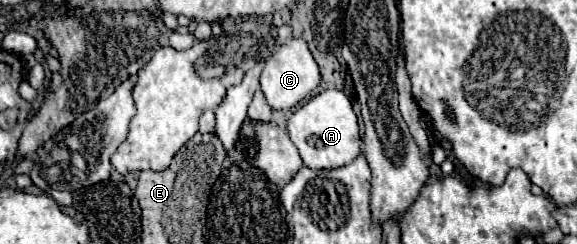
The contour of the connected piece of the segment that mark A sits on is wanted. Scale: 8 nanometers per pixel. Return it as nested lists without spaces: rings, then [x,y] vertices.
[[[325,89],[323,93],[315,95],[309,103],[299,107],[299,111],[291,115],[287,123],[287,131],[291,141],[299,149],[303,163],[315,171],[349,165],[355,157],[361,155],[357,115],[351,107],[349,97],[339,89]]]

